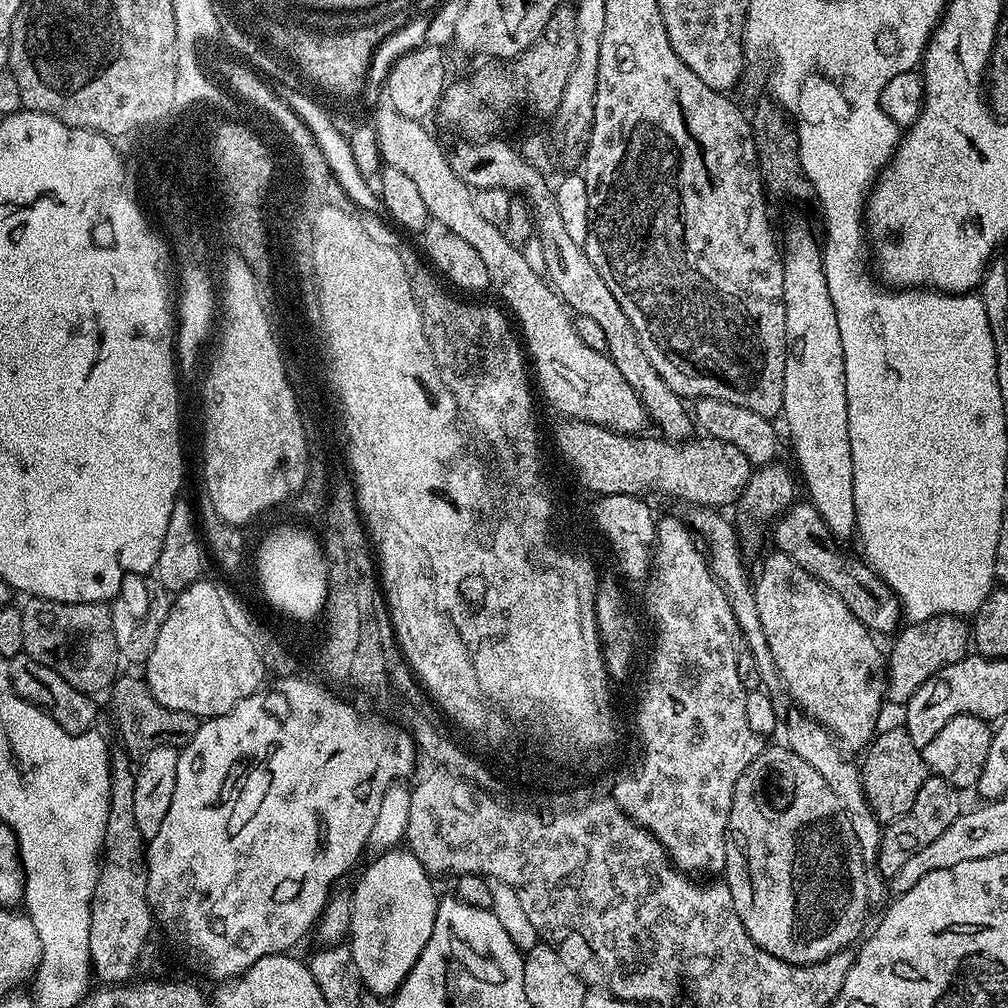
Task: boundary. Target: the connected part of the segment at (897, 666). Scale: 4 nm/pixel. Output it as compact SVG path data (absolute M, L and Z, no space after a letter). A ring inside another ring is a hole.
M935 616L907 626L899 629L892 653L886 656L886 696L897 706L907 704L924 682L938 674L938 670L964 659L970 652L970 628L961 617Z

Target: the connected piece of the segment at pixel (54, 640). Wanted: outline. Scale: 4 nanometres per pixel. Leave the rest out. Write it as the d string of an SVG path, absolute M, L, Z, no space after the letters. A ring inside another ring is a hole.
M28 598L25 599L25 604L22 604L22 638L24 639L24 650L23 655L29 656L30 658L34 658L34 662L42 662L42 666L50 666L50 670L54 670L54 674L58 674L62 678L66 678L66 682L70 682L70 686L74 686L78 690L82 690L83 692L89 693L89 694L97 694L96 692L100 692L103 690L111 689L117 675L118 675L118 669L116 667L119 666L119 664L122 664L122 657L120 654L120 651L118 650L118 642L114 642L114 626L112 625L112 614L109 608L109 605L107 603L103 604L63 604L62 602L54 602L53 600L38 600L35 598Z

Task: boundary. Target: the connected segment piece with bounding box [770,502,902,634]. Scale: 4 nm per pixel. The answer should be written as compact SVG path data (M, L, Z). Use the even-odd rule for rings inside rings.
M793 502L780 513L770 532L771 539L772 536L776 539L775 547L794 558L794 562L798 562L802 570L806 570L814 578L821 580L827 588L834 590L834 594L838 594L838 598L842 598L842 602L850 606L850 614L861 620L869 632L895 633L902 624L902 609L900 599L892 592L892 587L859 555L847 556L842 549L836 548L840 547L838 541L826 526L822 514L818 514L812 503L803 503Z

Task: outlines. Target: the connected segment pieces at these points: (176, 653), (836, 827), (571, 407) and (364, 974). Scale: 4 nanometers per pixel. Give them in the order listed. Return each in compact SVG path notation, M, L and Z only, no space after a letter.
M201 578L175 593L158 630L158 642L154 642L150 658L142 665L142 676L148 681L149 690L154 698L158 698L158 702L162 702L162 706L170 710L182 710L199 718L221 716L238 706L242 698L250 698L250 694L261 691L265 683L266 671L262 659L254 650L254 642L251 636L244 633L233 613L228 611L228 605L222 602L220 590L219 583L211 584L208 578Z
M765 746L758 754L758 758L754 758L754 762L750 762L750 766L742 770L742 778L738 778L734 786L734 798L730 802L730 818L724 841L726 842L726 862L722 873L723 879L730 890L734 910L742 926L746 926L746 934L750 934L750 938L762 950L766 950L768 954L774 954L774 958L791 964L820 964L828 960L830 954L838 954L838 950L843 948L852 948L861 939L865 931L864 919L868 916L870 901L868 898L869 873L866 871L866 865L860 853L858 838L854 830L850 830L850 818L846 818L842 806L838 806L838 798L834 798L834 790L826 786L826 778L822 778L822 774L818 774L818 770L810 766L810 762L802 762L802 758L798 758L798 754L794 754L791 748Z
M391 106L377 107L375 112L374 127L383 163L407 174L416 183L422 202L426 202L429 217L454 230L454 234L459 234L468 245L474 246L476 253L482 257L482 263L490 274L491 291L496 291L508 303L507 311L514 320L516 315L515 323L523 347L530 357L531 367L532 364L536 367L534 380L540 383L541 394L561 412L561 417L589 420L592 424L603 424L605 428L621 434L643 433L640 431L644 424L649 423L648 412L638 394L634 394L630 382L622 378L618 366L614 366L607 354L590 350L590 346L578 338L569 309L547 279L534 273L526 263L523 247L511 245L503 228L494 226L494 222L486 222L486 218L478 214L473 189L462 182L458 174L454 174L446 148L424 129L421 121L398 114L398 110Z
M387 850L376 858L351 889L350 947L361 985L373 996L391 998L434 934L438 895L433 877L413 852Z

